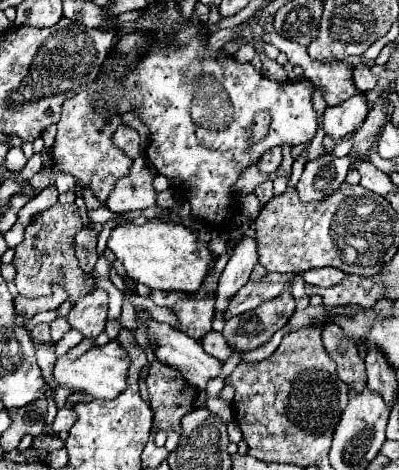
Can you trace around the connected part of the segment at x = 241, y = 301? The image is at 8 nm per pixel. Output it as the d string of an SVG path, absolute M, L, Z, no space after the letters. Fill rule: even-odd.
M267 273L259 281L247 281L243 289L229 299L229 307L223 313L223 319L229 319L233 315L245 313L253 307L259 307L261 303L277 297L285 289L291 287L293 275L283 275L283 273Z

